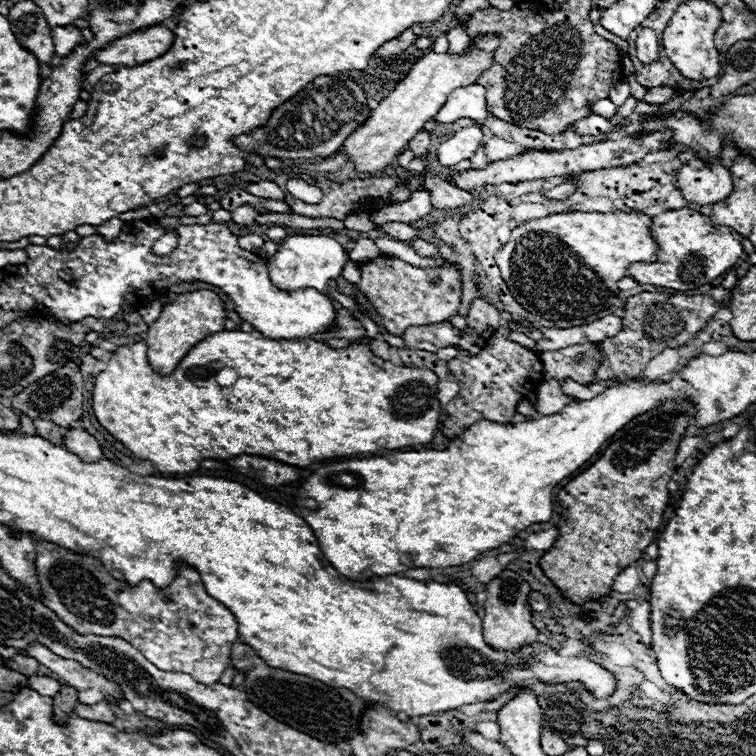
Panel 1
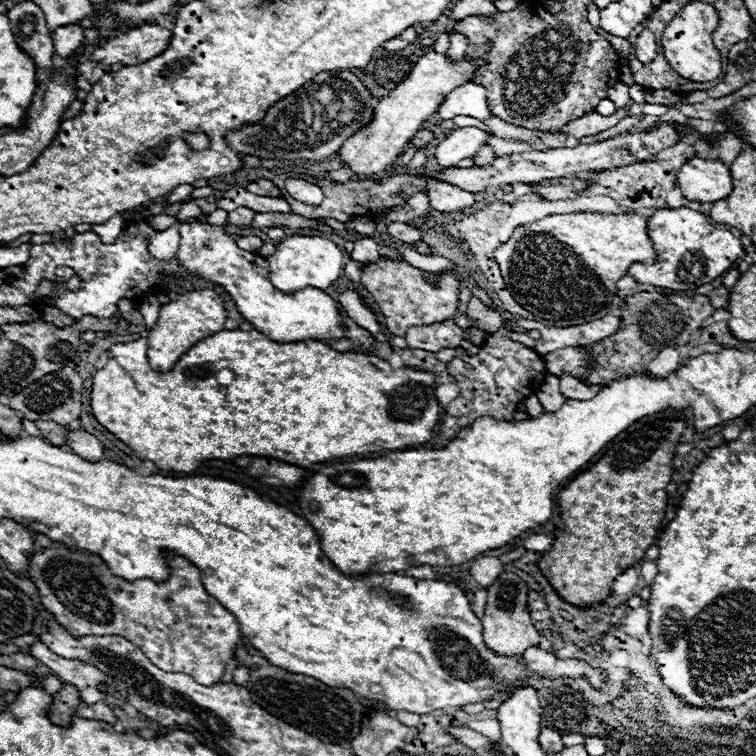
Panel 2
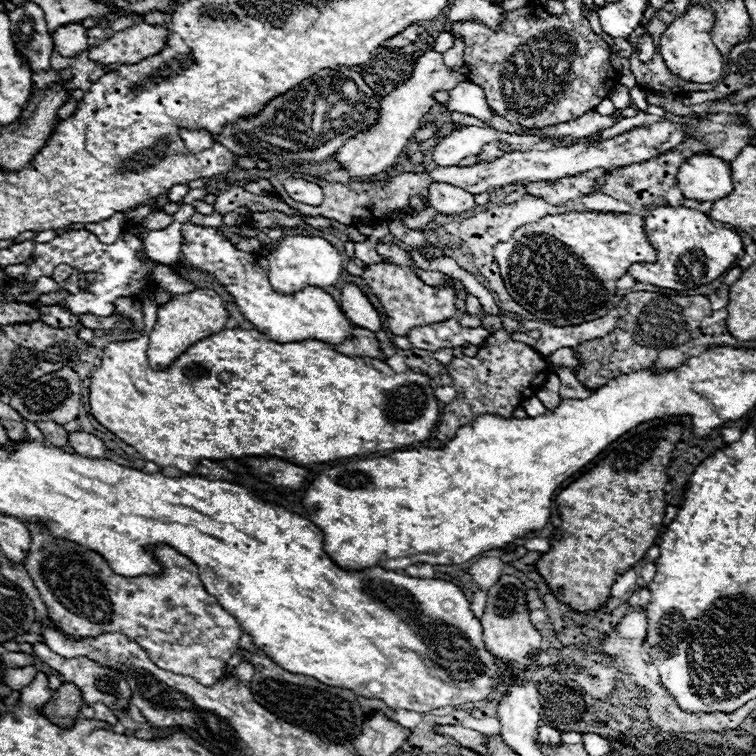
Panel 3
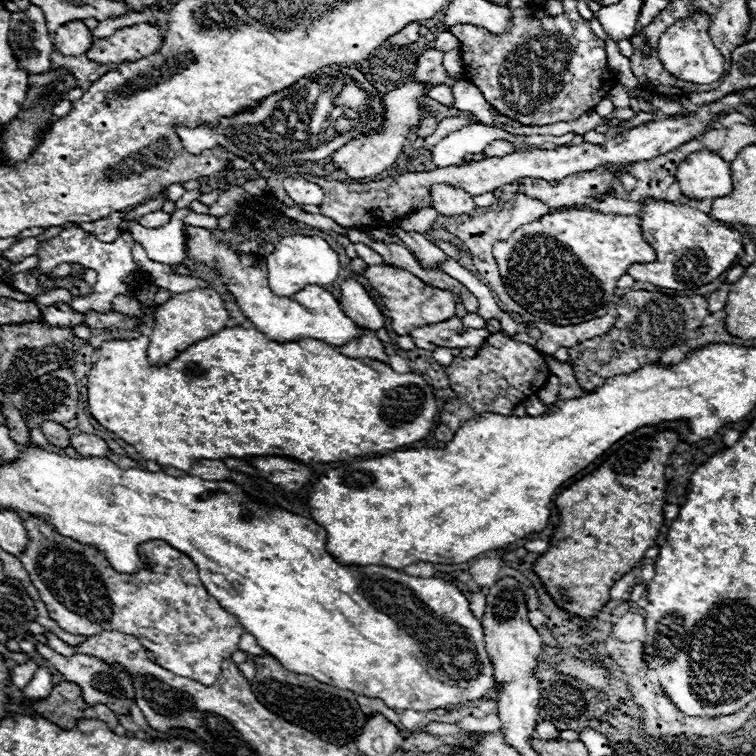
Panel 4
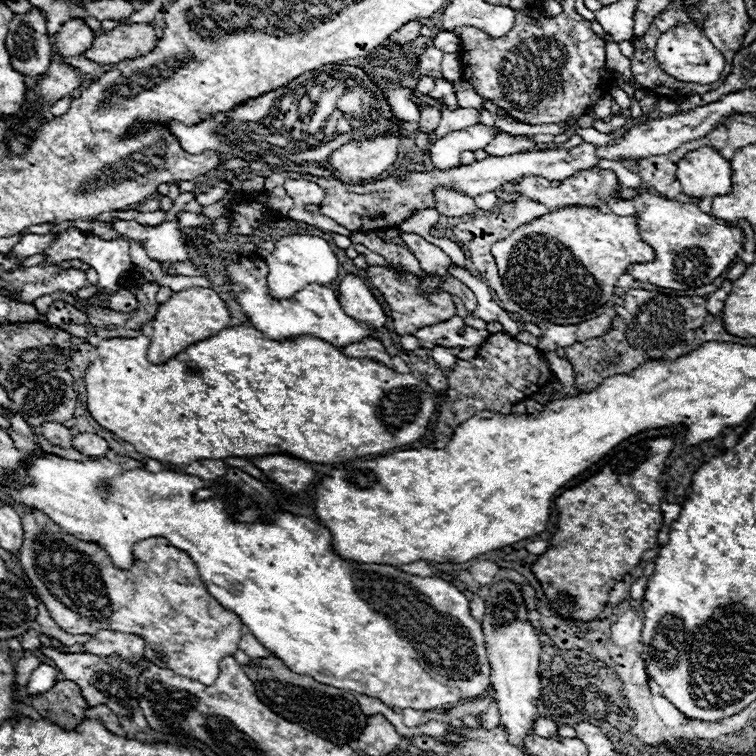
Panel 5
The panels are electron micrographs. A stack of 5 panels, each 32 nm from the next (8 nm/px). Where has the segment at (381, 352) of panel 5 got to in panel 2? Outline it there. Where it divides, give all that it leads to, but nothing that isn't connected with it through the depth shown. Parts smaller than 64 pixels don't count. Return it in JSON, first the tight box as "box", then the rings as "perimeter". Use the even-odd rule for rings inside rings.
{"box":[330,312,376,354],"perimeter":[[[342,312],[342,318],[344,318],[344,322],[348,326],[346,336],[340,342],[330,342],[330,346],[334,350],[338,350],[338,352],[364,352],[364,354],[374,354],[374,342],[376,342],[376,338],[368,330],[364,330],[356,322],[352,322],[346,316],[346,312]]]}

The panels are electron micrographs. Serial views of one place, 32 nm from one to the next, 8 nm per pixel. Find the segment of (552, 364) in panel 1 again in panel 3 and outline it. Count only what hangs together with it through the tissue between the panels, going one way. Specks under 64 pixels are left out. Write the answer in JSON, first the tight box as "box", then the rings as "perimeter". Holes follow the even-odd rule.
{"box":[548,348,578,370],"perimeter":[[[560,348],[560,350],[556,350],[556,352],[552,352],[548,356],[548,360],[554,362],[556,366],[568,366],[572,370],[576,370],[576,366],[578,366],[578,358],[572,354],[572,348]]]}

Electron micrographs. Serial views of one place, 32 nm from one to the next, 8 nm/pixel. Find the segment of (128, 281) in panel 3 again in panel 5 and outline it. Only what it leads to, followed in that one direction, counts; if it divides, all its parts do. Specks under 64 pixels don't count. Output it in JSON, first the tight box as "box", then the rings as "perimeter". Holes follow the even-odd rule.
{"box":[44,230,132,294],"perimeter":[[[66,230],[60,234],[60,238],[44,252],[48,258],[44,264],[54,264],[54,262],[64,262],[64,260],[74,260],[80,258],[84,264],[90,264],[94,270],[98,270],[98,284],[106,288],[108,292],[104,294],[114,294],[120,288],[124,288],[124,278],[122,272],[128,272],[132,262],[130,262],[130,242],[124,238],[114,238],[114,240],[102,240],[96,234],[88,234],[82,230]]]}

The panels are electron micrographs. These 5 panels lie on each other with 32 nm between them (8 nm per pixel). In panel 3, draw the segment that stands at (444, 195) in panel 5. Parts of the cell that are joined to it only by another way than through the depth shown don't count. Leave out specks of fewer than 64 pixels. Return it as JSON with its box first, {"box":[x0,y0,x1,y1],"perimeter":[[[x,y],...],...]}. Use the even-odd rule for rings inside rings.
{"box":[428,184,476,216],"perimeter":[[[432,184],[428,198],[430,198],[430,208],[446,216],[462,214],[476,208],[472,194],[450,184]]]}

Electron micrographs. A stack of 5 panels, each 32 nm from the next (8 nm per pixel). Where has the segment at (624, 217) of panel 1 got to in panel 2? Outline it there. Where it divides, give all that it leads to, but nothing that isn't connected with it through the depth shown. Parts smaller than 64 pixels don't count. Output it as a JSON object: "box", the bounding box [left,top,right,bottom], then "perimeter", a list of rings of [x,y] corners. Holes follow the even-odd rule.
{"box":[494,212,656,320],"perimeter":[[[570,212],[552,214],[518,226],[510,240],[494,250],[512,298],[542,320],[572,320],[596,314],[618,302],[616,282],[634,262],[656,262],[646,232],[646,216]]]}

